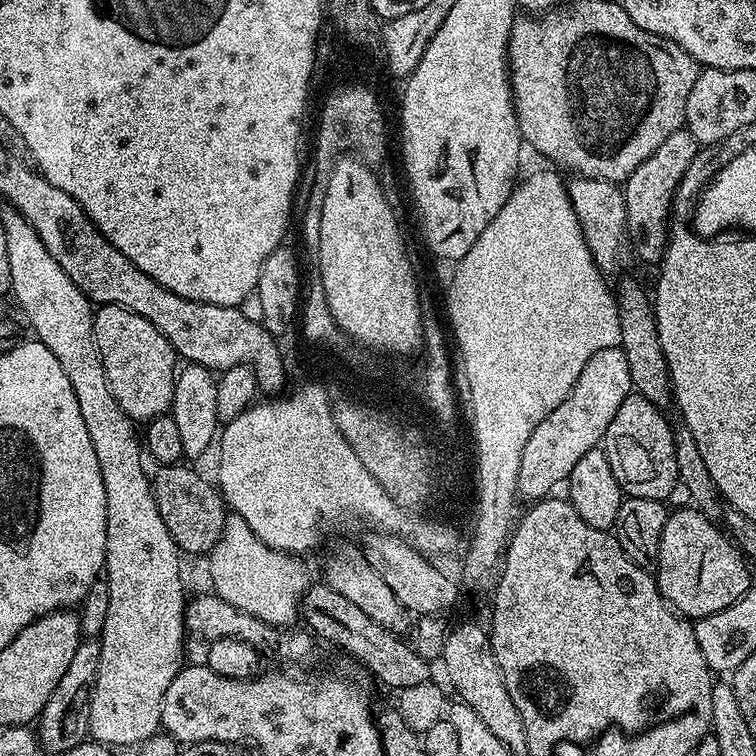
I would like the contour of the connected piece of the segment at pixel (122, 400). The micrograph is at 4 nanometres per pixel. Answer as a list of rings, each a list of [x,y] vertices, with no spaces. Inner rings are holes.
[[[99,305],[92,325],[98,354],[118,406],[122,406],[124,413],[134,422],[147,422],[165,415],[172,407],[178,371],[178,355],[171,342],[142,314],[131,312],[122,305]]]

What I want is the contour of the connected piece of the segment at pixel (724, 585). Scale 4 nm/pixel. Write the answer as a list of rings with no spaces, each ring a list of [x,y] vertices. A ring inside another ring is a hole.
[[[695,506],[687,507],[668,513],[654,575],[660,595],[679,615],[699,618],[726,610],[726,606],[738,602],[738,598],[746,594],[750,587],[750,564],[717,521]]]

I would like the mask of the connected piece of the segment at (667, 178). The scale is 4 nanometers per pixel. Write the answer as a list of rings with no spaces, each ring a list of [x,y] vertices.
[[[687,127],[679,128],[670,134],[670,138],[666,138],[666,142],[662,142],[662,146],[658,146],[658,150],[654,150],[654,154],[650,154],[650,158],[646,158],[646,162],[642,162],[642,166],[638,166],[638,170],[634,170],[634,174],[623,181],[628,243],[634,256],[636,252],[638,259],[645,260],[652,266],[659,265],[668,249],[676,191],[690,162],[694,162],[697,151],[694,134],[690,134]]]

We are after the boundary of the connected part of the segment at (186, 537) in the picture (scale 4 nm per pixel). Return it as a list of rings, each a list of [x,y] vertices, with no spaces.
[[[186,464],[165,465],[156,471],[158,472],[154,472],[151,477],[155,504],[177,548],[187,555],[209,553],[221,537],[228,517],[219,489],[213,483],[210,485],[196,471],[186,467]]]

